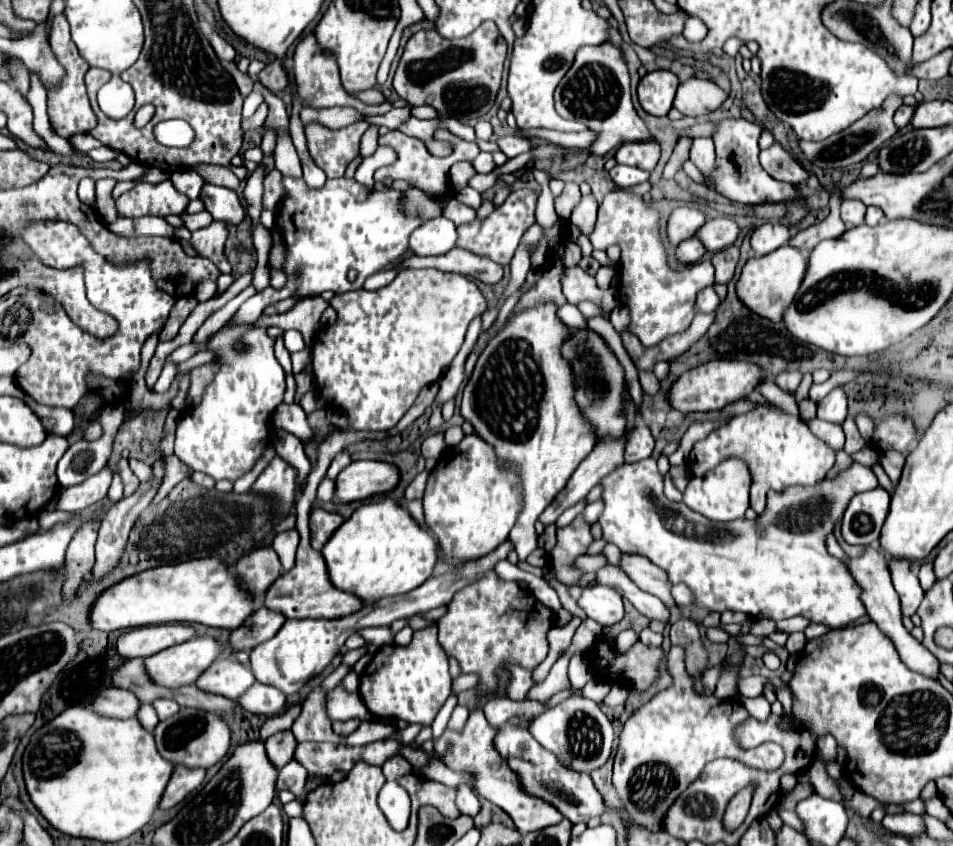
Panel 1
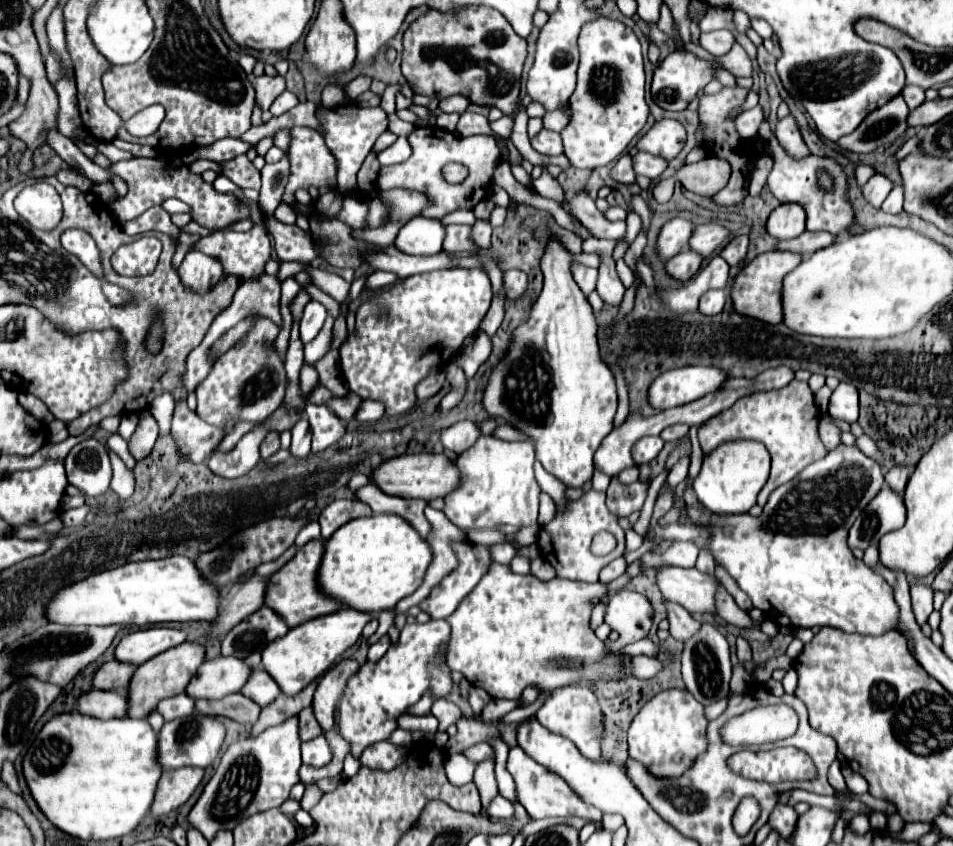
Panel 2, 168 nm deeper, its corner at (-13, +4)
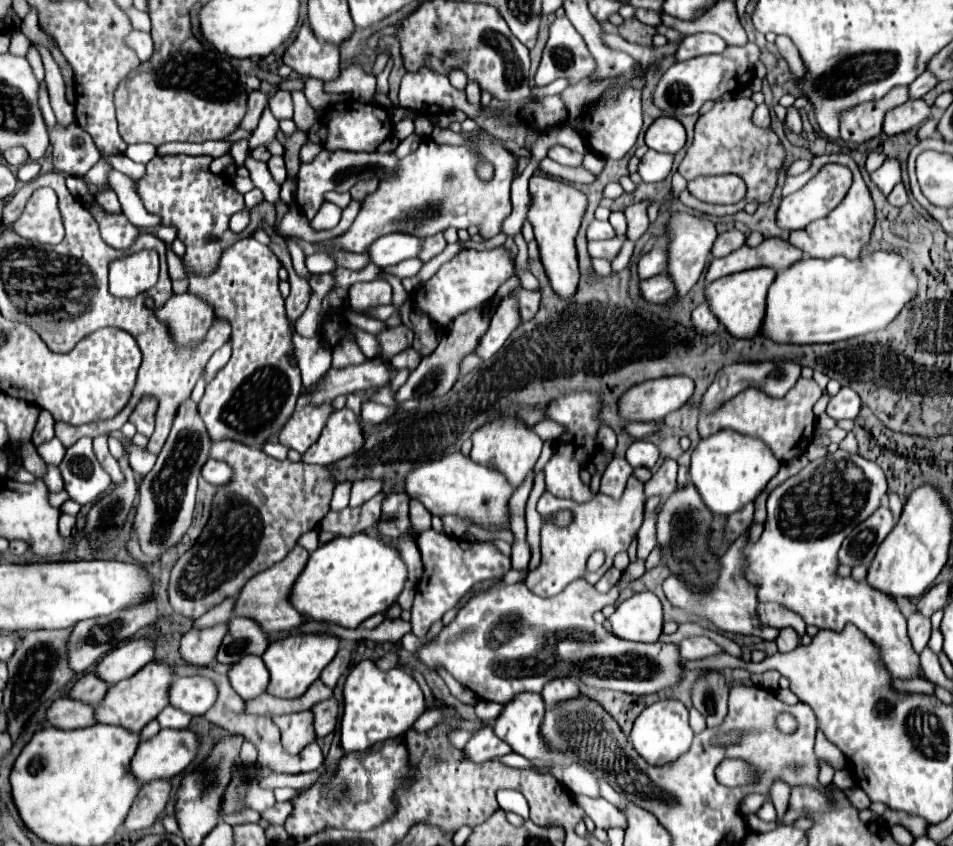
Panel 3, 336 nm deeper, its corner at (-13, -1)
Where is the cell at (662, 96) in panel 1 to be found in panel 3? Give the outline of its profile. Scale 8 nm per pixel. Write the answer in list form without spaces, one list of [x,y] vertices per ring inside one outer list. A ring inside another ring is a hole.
[[[746,42],[744,46],[726,46],[722,54],[698,56],[686,62],[672,64],[656,86],[654,104],[662,112],[668,112],[668,116],[696,114],[706,100],[718,100],[726,92],[748,88],[754,78],[754,66],[758,60],[760,60],[760,48],[752,42]]]

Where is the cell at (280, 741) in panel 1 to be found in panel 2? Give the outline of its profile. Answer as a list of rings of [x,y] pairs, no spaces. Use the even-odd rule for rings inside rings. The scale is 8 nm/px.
[[[306,707],[304,711],[300,711],[300,715],[298,715],[298,733],[300,733],[300,741],[314,739],[314,737],[318,737],[322,733],[320,725],[314,719],[312,707]]]

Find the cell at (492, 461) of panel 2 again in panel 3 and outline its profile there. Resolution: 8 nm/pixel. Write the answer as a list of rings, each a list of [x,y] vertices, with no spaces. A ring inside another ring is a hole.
[[[498,416],[498,420],[494,420],[492,424],[478,428],[472,434],[472,444],[474,446],[472,446],[470,458],[476,464],[500,470],[514,488],[518,488],[526,478],[526,474],[534,468],[542,450],[542,438],[532,430],[532,426],[524,424],[516,416]]]

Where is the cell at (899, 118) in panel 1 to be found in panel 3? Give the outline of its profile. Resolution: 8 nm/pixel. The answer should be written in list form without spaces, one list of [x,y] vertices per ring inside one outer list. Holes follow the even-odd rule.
[[[924,72],[920,74],[912,84],[910,84],[910,98],[922,98],[928,90],[932,90],[936,86],[936,76],[932,76],[932,72]]]

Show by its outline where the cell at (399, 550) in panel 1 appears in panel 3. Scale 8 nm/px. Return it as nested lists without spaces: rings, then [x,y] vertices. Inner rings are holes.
[[[362,532],[354,536],[336,536],[334,540],[318,546],[310,554],[300,580],[296,580],[296,584],[292,586],[292,608],[302,612],[302,616],[318,622],[332,622],[344,628],[358,628],[366,618],[378,612],[386,612],[392,602],[396,602],[406,578],[406,564],[402,562],[396,546],[388,546],[380,538]]]

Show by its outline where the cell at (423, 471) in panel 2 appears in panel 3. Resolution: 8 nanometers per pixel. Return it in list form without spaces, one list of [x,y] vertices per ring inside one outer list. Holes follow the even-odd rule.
[[[458,452],[412,470],[406,480],[406,492],[410,498],[420,500],[430,514],[458,514],[470,516],[486,526],[504,526],[506,504],[512,496],[512,486],[494,468],[478,466],[470,460],[470,456]]]

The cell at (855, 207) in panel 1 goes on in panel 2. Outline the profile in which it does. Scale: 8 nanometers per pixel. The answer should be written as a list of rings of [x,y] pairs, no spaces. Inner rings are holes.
[[[874,175],[864,187],[862,187],[862,195],[866,199],[866,203],[870,203],[872,207],[880,207],[882,201],[888,197],[888,193],[892,191],[892,183],[884,177],[884,175]]]

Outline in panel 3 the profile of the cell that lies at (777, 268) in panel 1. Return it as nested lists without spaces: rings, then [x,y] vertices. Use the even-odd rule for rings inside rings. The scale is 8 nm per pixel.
[[[752,268],[752,270],[736,272],[710,282],[704,288],[704,296],[708,300],[708,306],[712,308],[712,314],[720,318],[720,322],[726,326],[728,332],[740,338],[752,338],[760,332],[766,310],[766,292],[774,282],[774,278],[776,272],[772,268]]]

